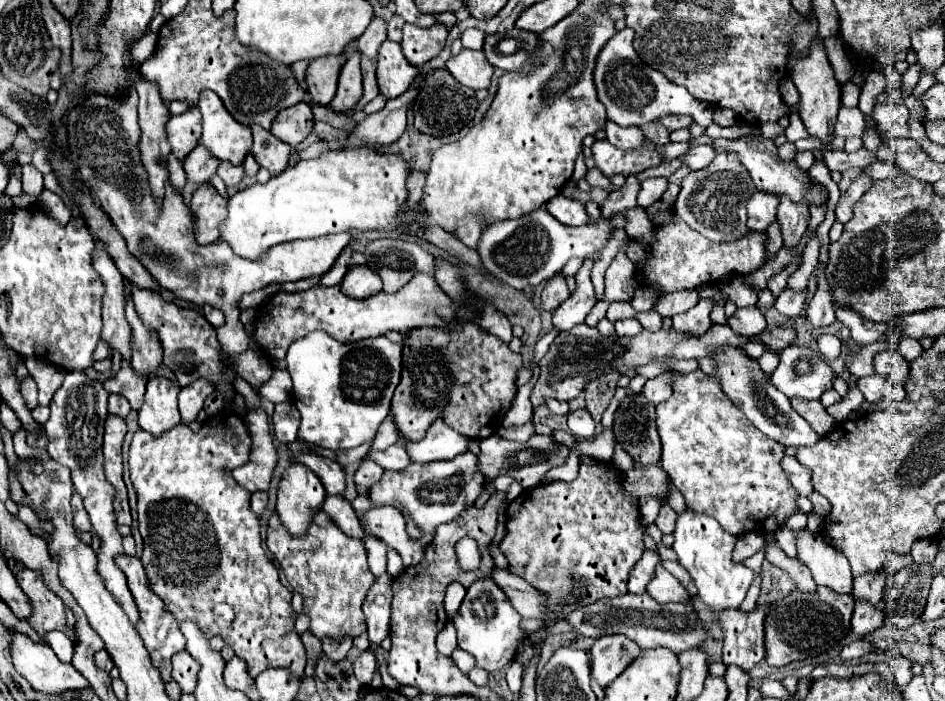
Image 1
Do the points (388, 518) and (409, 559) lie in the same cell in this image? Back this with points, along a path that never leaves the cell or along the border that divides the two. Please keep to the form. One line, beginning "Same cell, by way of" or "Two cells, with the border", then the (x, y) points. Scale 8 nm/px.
Same cell, by way of (395, 539)

